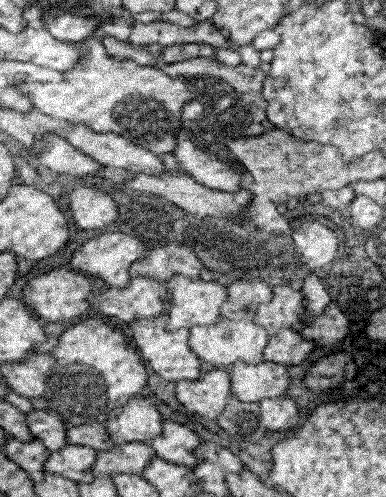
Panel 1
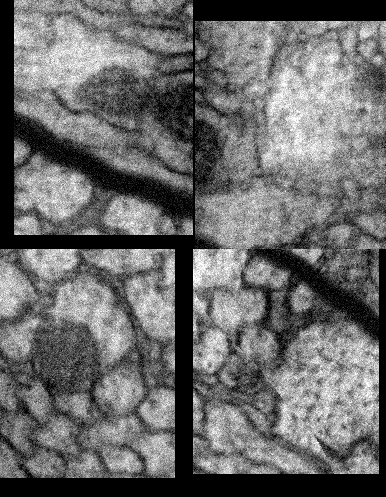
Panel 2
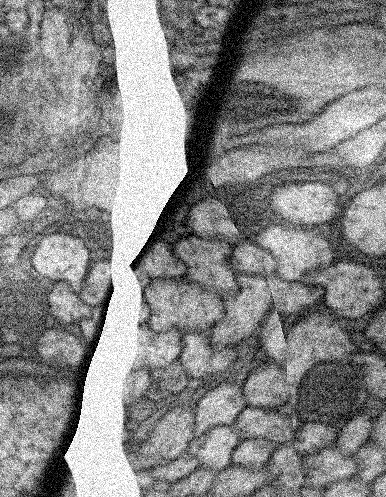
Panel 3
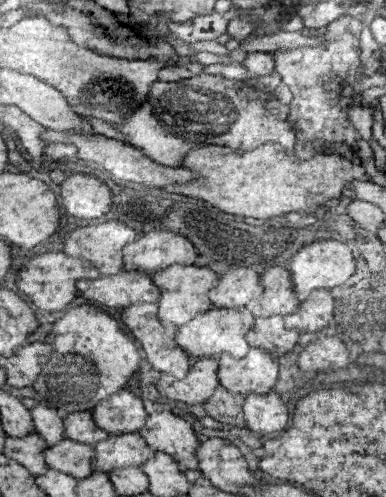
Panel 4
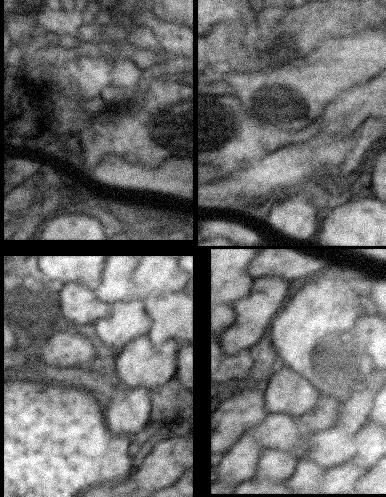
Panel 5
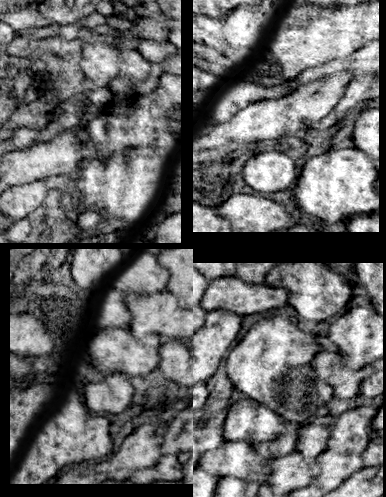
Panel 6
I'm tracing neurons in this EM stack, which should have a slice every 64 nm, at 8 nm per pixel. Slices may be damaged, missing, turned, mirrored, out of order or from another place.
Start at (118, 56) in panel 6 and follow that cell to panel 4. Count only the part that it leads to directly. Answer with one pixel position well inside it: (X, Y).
(321, 79)

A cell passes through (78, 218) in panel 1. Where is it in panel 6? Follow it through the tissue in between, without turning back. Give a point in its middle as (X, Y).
(272, 172)

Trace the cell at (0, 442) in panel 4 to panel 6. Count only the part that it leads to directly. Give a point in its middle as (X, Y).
(377, 453)

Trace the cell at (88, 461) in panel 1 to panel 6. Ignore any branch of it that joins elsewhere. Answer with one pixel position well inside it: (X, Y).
(291, 474)

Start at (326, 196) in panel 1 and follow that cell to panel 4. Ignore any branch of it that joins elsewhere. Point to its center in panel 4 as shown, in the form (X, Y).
(367, 217)

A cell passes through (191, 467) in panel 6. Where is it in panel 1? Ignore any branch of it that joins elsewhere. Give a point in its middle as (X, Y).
(176, 484)

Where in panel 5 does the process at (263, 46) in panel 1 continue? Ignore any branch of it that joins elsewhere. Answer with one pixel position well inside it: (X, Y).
(123, 74)

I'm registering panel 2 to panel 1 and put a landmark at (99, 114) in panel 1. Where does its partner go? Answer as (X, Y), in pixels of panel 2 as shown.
(73, 92)

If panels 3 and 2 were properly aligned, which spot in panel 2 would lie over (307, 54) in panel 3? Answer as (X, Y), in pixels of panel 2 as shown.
(67, 42)

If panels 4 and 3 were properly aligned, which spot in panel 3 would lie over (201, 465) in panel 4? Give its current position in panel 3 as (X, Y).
(185, 439)

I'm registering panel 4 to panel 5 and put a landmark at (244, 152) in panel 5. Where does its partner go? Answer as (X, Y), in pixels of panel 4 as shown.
(139, 140)

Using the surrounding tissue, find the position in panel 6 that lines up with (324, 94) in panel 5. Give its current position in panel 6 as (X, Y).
(301, 57)

